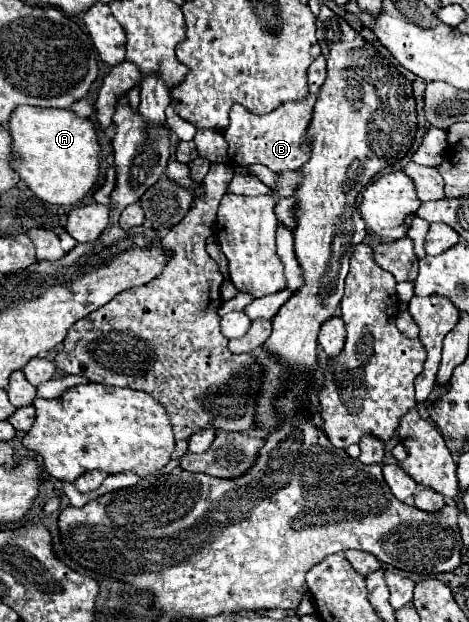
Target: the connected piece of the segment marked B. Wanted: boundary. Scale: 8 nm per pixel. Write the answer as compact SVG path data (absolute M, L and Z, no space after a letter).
M308 94L304 100L284 102L278 110L268 116L256 116L236 104L230 110L230 126L222 132L228 142L228 156L234 164L250 166L262 164L274 172L298 170L310 158L310 136L308 126L312 120L312 108L318 100L318 94Z

